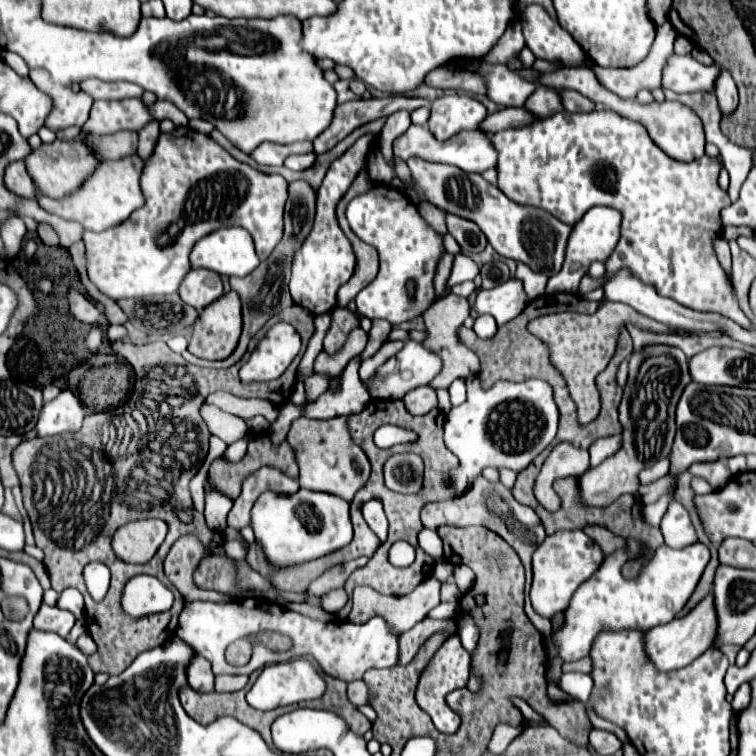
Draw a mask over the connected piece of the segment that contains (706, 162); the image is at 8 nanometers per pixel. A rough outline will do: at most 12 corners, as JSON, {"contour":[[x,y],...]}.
{"contour":[[612,110],[496,132],[498,188],[570,226],[622,214],[604,262],[740,326],[712,248],[716,158]]}

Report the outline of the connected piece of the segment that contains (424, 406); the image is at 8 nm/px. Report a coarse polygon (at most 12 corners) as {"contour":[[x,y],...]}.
{"contour":[[430,386],[408,392],[404,400],[408,412],[424,414],[437,407]]}

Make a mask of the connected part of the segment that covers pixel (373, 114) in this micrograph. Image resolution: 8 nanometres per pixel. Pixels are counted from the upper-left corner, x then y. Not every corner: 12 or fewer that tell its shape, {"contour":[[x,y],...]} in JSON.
{"contour":[[408,96],[358,98],[338,104],[314,152],[332,150],[354,128],[398,110],[424,106]]}

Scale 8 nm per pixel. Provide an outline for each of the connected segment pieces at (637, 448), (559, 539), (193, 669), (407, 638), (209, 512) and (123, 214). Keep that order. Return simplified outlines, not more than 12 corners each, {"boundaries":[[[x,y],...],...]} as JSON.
{"boundaries":[[[680,348],[632,350],[618,406],[622,446],[580,476],[586,506],[638,492],[670,456],[690,382]],[[582,530],[554,532],[532,554],[530,600],[544,618],[564,612],[600,568]],[[204,656],[188,666],[188,686],[196,692],[214,690],[214,674]],[[425,618],[399,636],[399,664],[411,662],[438,631],[453,634],[453,619]],[[216,490],[206,492],[208,528],[222,532],[232,500]],[[142,158],[102,160],[72,196],[40,206],[102,232],[144,204]]]}

